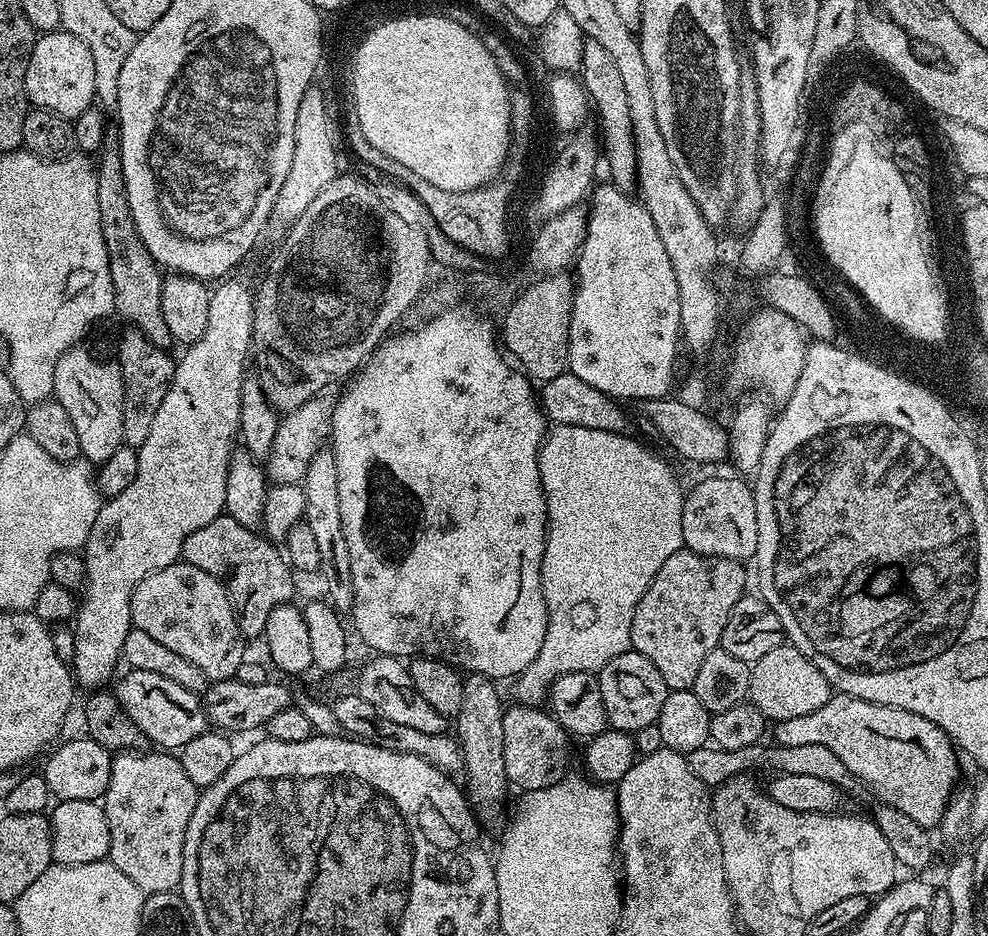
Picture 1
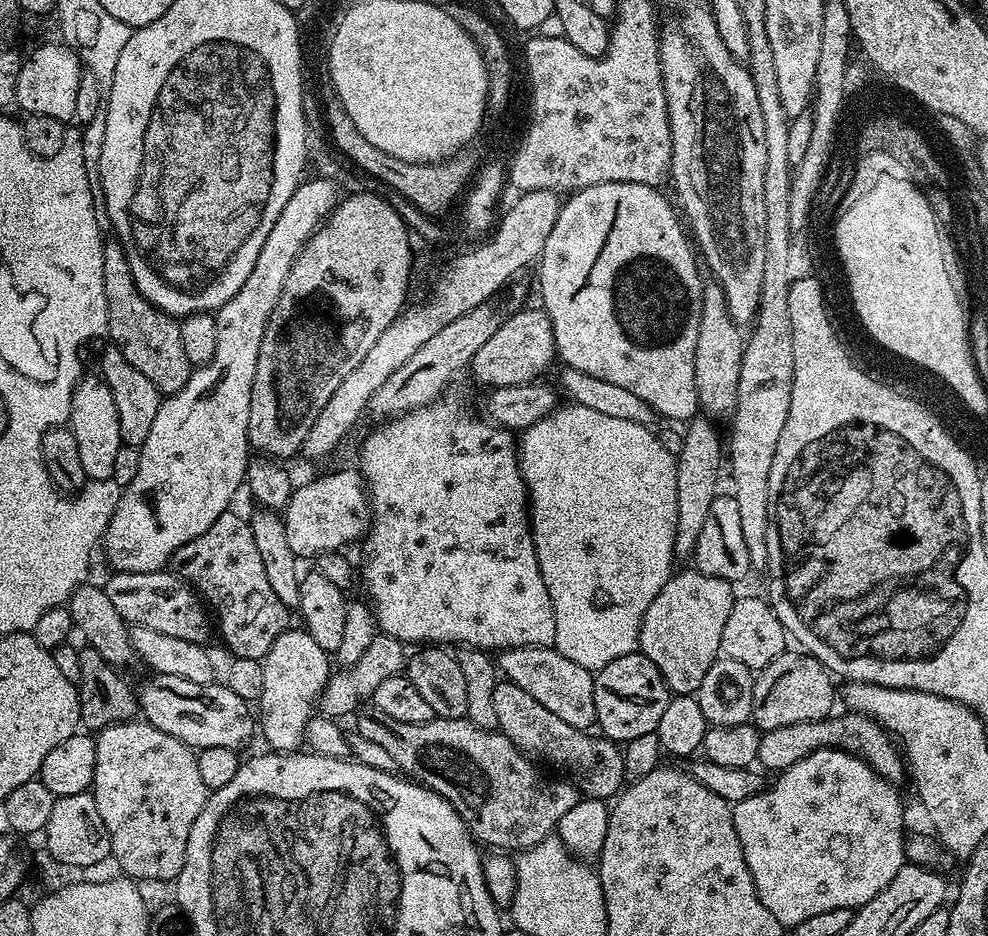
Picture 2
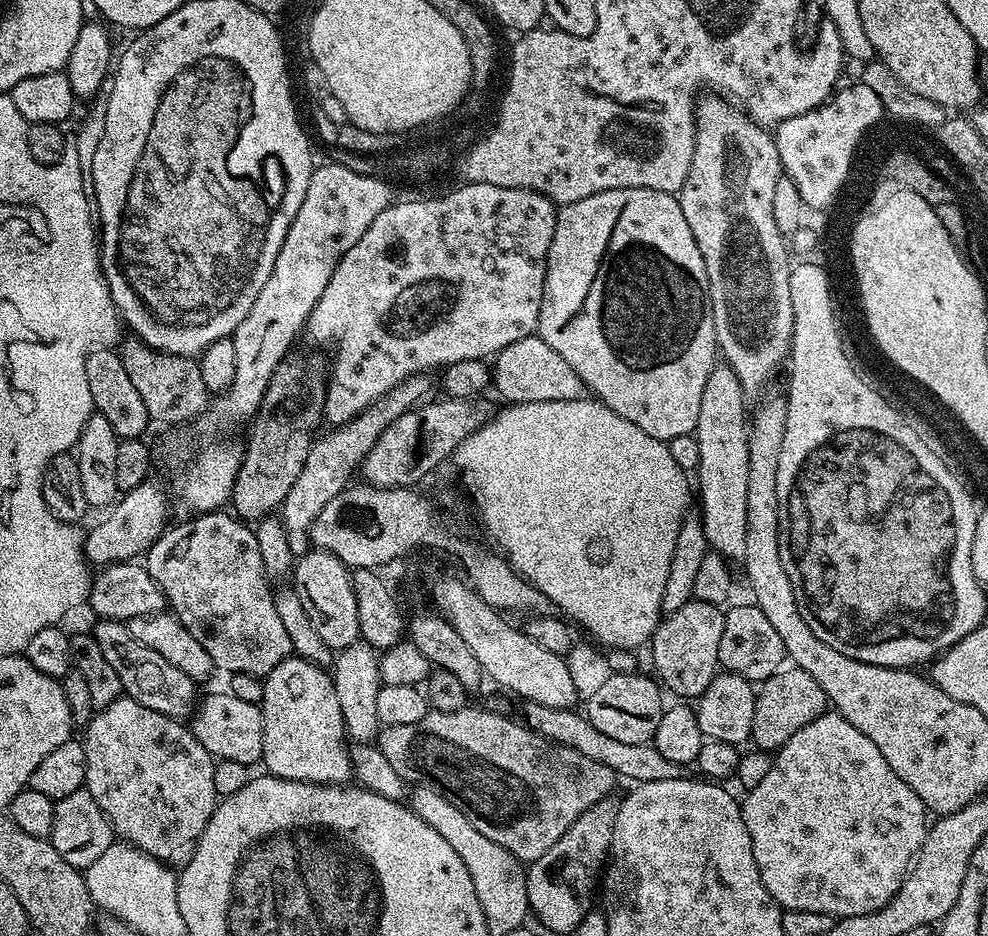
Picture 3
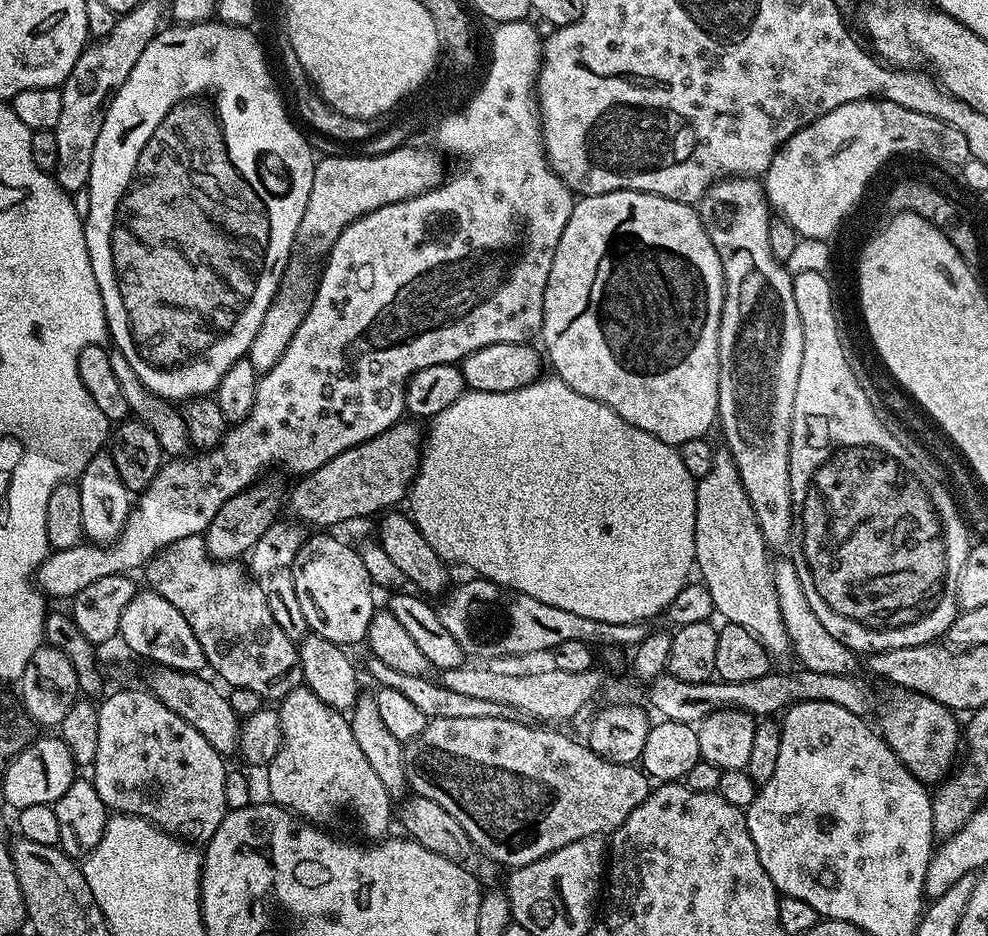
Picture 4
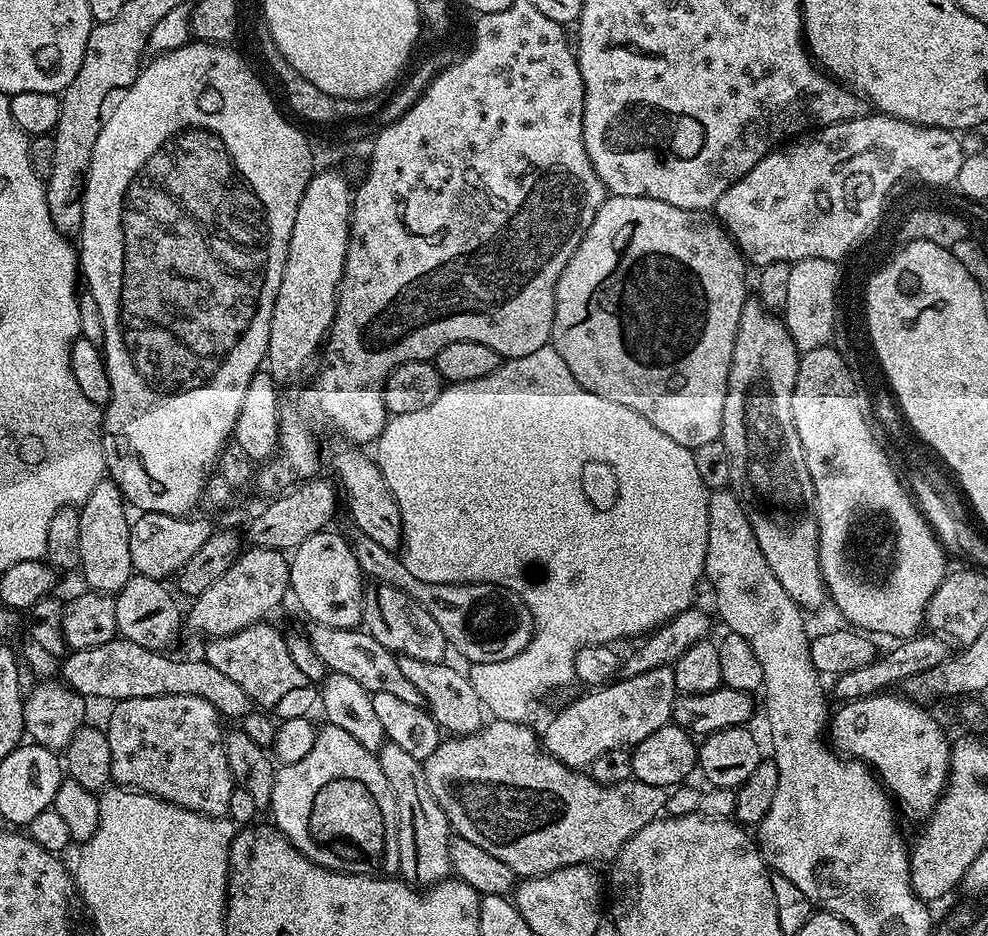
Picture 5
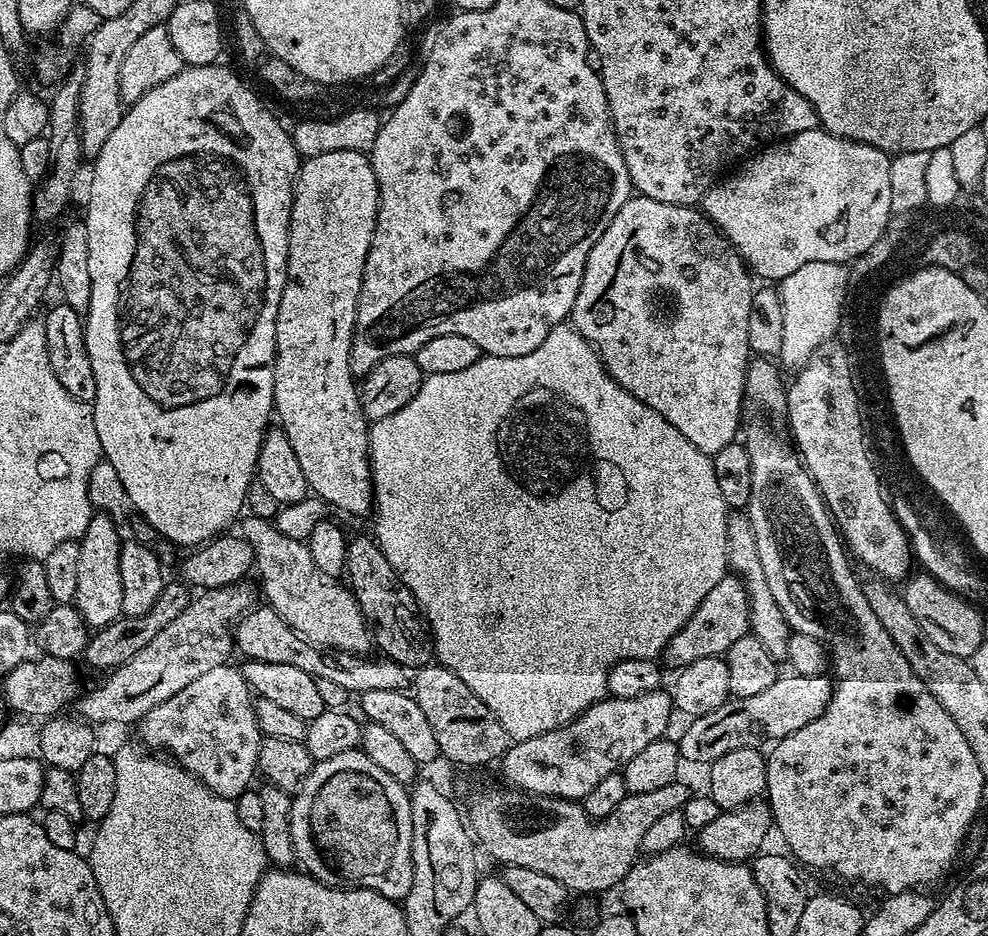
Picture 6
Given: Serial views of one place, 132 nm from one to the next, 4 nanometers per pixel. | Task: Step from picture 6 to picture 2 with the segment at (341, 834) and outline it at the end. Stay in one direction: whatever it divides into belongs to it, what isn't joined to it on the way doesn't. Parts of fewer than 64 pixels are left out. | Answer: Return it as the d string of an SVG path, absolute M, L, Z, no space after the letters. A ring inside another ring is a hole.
M289 626L285 628L282 634L278 634L278 638L274 638L274 646L270 646L270 650L264 655L262 661L264 669L262 670L263 675L263 685L262 685L262 694L260 695L258 701L258 707L260 707L260 712L258 708L258 732L264 735L264 740L268 743L267 747L273 752L294 752L297 751L305 743L304 731L306 726L310 722L310 718L314 715L314 709L317 707L320 695L322 690L326 686L328 677L330 675L330 667L328 668L328 660L330 664L329 653L322 650L322 646L318 646L318 642L314 642L314 638L310 638L310 634L304 631L303 627L300 626Z

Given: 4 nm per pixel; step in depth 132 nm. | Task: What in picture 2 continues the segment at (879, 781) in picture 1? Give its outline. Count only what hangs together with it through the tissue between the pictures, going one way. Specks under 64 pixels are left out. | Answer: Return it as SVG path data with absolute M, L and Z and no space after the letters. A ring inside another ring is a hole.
M848 710L843 714L845 716L832 714L823 720L798 722L794 726L778 726L778 730L763 733L758 742L759 767L776 774L794 762L806 758L814 750L841 748L844 752L855 752L886 781L897 782L896 780L902 779L903 776L905 779L906 761L888 731L878 721L870 716L863 716L860 712Z

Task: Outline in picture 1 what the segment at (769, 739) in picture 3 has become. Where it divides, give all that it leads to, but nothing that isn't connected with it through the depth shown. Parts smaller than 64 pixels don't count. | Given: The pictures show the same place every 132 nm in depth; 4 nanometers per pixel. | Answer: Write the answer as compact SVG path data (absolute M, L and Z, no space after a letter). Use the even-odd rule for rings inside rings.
M791 642L774 646L774 650L762 654L756 663L751 665L750 703L762 710L765 721L779 722L798 718L801 714L814 714L818 706L826 706L826 702L834 695L834 689L829 684L826 674L802 654Z

